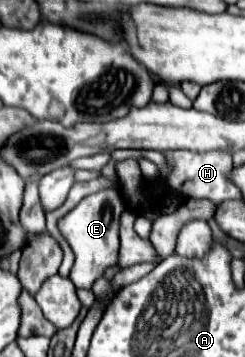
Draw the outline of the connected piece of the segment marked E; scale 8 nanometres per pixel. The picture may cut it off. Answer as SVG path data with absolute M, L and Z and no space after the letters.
M103 189L93 195L87 195L73 211L69 211L59 221L59 229L75 253L75 265L69 275L75 287L91 289L93 281L101 277L107 267L117 265L119 215L123 213L123 209L125 209L125 203L123 203L121 193L115 189Z

